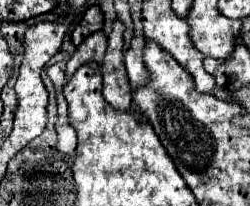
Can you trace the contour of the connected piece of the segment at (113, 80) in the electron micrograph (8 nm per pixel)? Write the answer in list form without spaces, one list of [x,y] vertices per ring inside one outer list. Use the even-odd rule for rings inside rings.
[[[114,21],[114,29],[108,35],[108,49],[102,63],[104,87],[102,93],[106,101],[118,111],[130,111],[132,107],[132,87],[128,83],[128,75],[124,69],[124,55],[122,55],[122,21]]]

